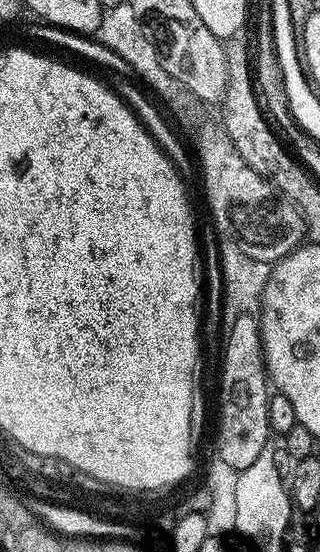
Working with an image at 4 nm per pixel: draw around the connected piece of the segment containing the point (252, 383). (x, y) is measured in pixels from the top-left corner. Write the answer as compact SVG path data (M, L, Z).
M242 313L231 318L232 330L228 333L228 342L224 345L224 362L220 365L220 434L214 438L214 444L220 452L219 460L225 461L230 468L242 471L250 467L265 455L264 448L270 438L270 378L268 366L264 363L264 339L262 325L255 321L252 313Z

